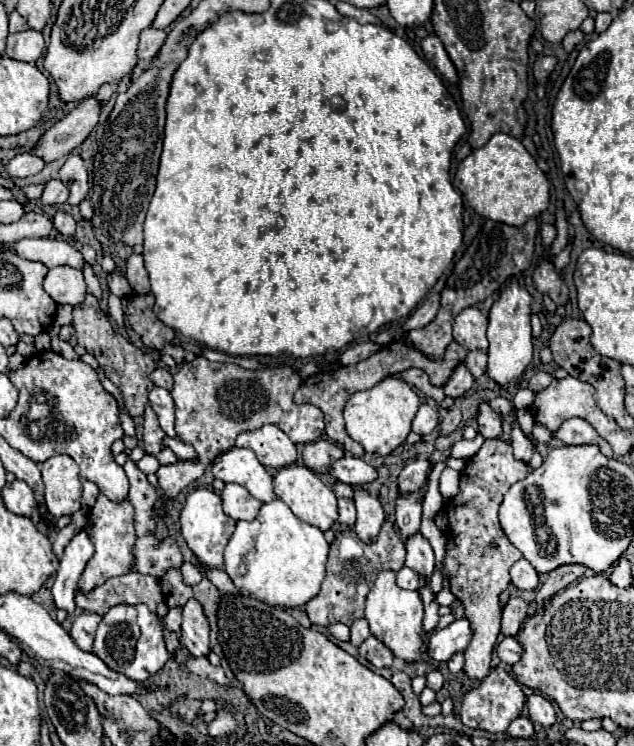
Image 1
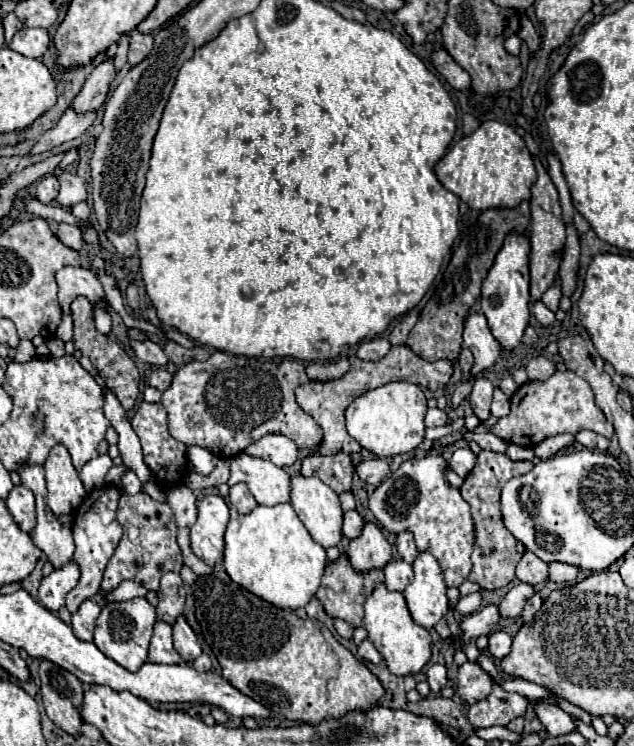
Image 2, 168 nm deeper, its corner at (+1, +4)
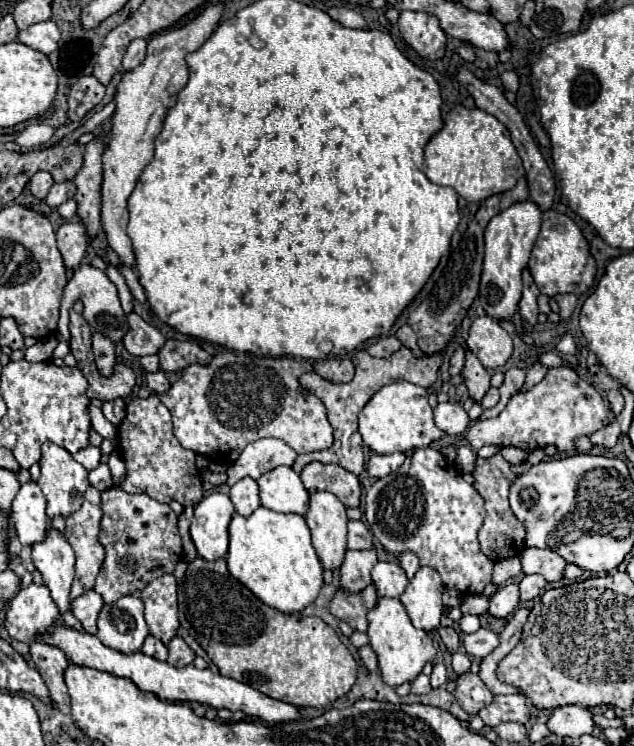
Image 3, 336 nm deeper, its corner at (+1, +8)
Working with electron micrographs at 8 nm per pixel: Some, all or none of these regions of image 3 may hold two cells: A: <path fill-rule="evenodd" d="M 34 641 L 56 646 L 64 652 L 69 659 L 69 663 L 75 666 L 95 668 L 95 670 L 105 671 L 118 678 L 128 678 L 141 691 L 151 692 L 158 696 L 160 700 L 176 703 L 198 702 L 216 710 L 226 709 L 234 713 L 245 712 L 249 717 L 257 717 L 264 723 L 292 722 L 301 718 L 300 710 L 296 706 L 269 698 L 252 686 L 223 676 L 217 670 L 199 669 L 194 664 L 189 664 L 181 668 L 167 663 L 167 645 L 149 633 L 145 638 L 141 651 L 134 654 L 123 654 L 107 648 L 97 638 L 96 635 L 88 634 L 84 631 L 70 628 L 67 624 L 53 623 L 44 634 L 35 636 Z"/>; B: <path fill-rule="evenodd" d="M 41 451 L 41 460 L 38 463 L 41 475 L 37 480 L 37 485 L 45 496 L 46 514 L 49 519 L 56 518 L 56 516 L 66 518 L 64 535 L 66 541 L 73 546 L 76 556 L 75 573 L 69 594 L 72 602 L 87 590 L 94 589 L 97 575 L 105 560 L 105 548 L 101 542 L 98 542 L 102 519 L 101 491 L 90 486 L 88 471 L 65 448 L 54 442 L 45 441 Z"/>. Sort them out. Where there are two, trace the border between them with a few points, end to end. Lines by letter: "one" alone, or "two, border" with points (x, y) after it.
A: two, border (139, 651), (152, 656), (165, 661)
B: two, border (89, 485), (84, 491), (80, 506), (66, 518)

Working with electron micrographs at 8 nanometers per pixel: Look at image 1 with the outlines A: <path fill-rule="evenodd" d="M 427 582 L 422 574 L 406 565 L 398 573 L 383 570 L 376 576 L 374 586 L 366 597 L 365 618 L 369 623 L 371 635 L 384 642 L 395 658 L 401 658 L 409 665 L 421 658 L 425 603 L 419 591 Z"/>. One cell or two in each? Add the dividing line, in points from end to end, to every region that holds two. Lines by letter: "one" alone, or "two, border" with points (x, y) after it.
A: two, border (397, 573), (395, 579), (399, 585), (406, 589), (418, 591)

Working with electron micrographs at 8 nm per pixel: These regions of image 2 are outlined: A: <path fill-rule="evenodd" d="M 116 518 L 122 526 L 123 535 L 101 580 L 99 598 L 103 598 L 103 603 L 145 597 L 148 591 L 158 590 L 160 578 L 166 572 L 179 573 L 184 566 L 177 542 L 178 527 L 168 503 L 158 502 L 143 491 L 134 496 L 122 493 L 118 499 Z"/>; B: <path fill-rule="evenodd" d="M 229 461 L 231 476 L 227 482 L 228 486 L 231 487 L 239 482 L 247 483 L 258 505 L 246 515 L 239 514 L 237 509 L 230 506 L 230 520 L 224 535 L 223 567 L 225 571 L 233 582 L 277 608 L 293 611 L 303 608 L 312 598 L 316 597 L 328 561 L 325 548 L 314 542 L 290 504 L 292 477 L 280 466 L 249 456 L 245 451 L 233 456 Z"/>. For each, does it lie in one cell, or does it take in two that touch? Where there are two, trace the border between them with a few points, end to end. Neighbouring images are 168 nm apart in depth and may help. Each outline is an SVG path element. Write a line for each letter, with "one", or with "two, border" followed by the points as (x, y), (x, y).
A: two, border (148, 590), (136, 581), (124, 579), (114, 589), (100, 593)
B: two, border (289, 503), (273, 505), (258, 505)

